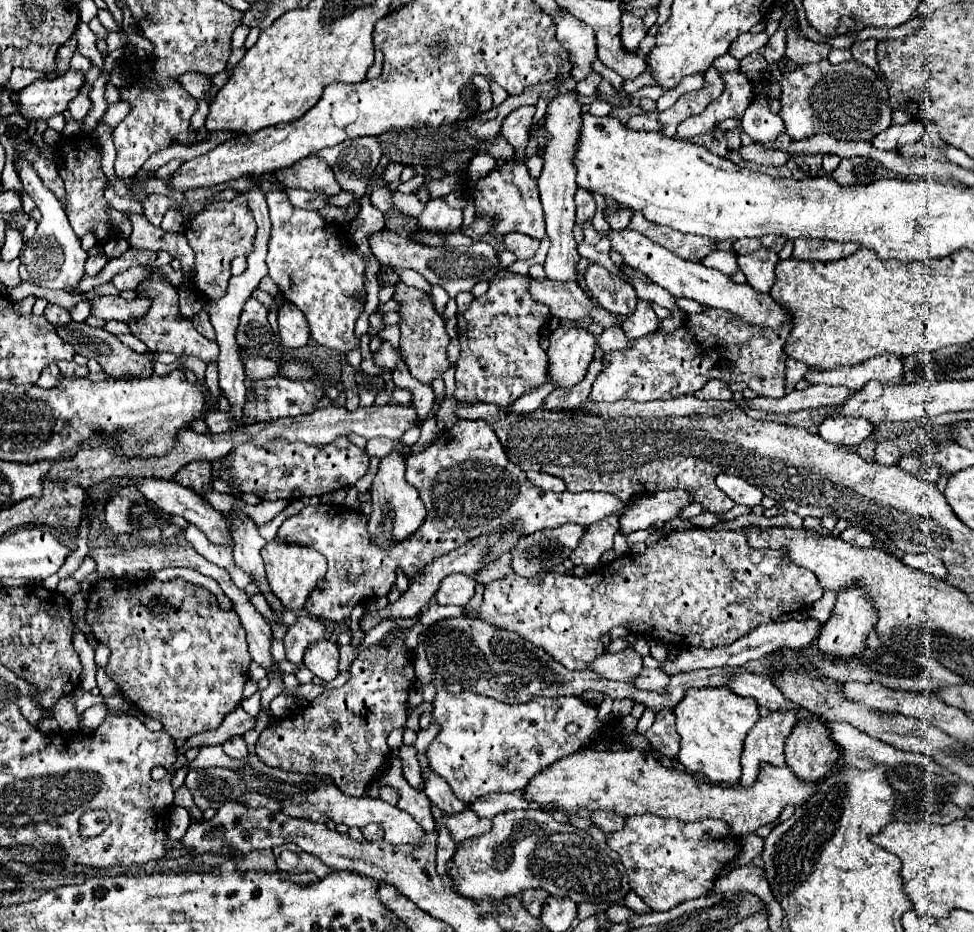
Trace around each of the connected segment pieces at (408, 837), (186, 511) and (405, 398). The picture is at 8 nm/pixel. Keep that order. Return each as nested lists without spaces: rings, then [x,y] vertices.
[[[315,784],[315,790],[307,792],[307,794],[299,794],[299,798],[277,798],[283,806],[283,814],[287,814],[289,818],[303,818],[303,820],[311,820],[311,822],[335,822],[335,824],[347,824],[347,826],[357,826],[363,828],[369,822],[375,822],[379,826],[383,826],[385,830],[385,838],[389,844],[411,844],[411,846],[419,846],[421,838],[425,836],[425,830],[415,822],[415,818],[403,810],[399,810],[397,806],[391,806],[383,800],[373,800],[373,798],[351,798],[347,794],[343,794],[339,788],[331,786],[331,784]]]
[[[143,480],[139,484],[139,490],[145,494],[145,498],[153,504],[157,504],[163,512],[167,514],[177,514],[177,516],[183,516],[187,522],[195,524],[213,544],[219,544],[219,546],[229,546],[233,544],[231,536],[229,536],[229,530],[227,530],[227,520],[225,520],[225,514],[217,512],[209,502],[205,502],[197,492],[193,492],[191,488],[185,488],[181,486],[179,482],[175,480]]]
[[[395,388],[389,404],[393,404],[393,406],[411,406],[411,392],[403,390],[403,388]]]

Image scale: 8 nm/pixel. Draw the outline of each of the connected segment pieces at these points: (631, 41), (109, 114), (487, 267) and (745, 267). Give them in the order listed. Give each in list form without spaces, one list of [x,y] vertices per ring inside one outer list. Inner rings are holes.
[[[633,14],[621,16],[621,46],[627,52],[635,52],[639,48],[639,42],[647,36],[647,30],[643,30],[643,20],[635,18]]]
[[[117,102],[117,104],[111,104],[103,116],[103,122],[109,124],[109,126],[117,126],[127,114],[131,112],[131,104],[127,102]]]
[[[387,228],[375,232],[369,236],[369,248],[373,256],[381,262],[381,266],[397,266],[397,268],[413,268],[417,270],[425,280],[431,284],[441,286],[451,298],[455,298],[461,292],[473,290],[473,286],[481,280],[491,280],[497,272],[497,254],[495,248],[485,242],[485,240],[475,240],[471,248],[449,248],[449,246],[439,246],[439,248],[427,248],[423,244],[417,244],[413,240],[405,240],[397,232],[391,232]]]
[[[759,248],[751,254],[737,256],[737,264],[747,276],[747,282],[757,292],[769,292],[775,282],[775,264],[779,262],[779,256],[767,248]]]

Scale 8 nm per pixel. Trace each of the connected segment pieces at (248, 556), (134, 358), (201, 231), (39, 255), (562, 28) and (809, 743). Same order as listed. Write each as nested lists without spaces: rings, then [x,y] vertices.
[[[237,506],[229,510],[229,516],[233,516],[233,520],[235,520],[235,530],[233,530],[233,534],[235,534],[235,550],[233,550],[235,564],[239,568],[243,568],[245,572],[253,574],[255,584],[259,586],[261,594],[267,598],[273,614],[275,616],[281,616],[283,614],[283,606],[275,598],[275,594],[271,594],[271,590],[267,586],[265,570],[263,570],[263,560],[261,560],[261,554],[259,554],[261,548],[267,542],[259,536],[257,524],[247,514],[243,514]]]
[[[69,322],[65,326],[57,326],[57,334],[59,334],[59,338],[63,338],[63,342],[71,344],[77,354],[81,354],[85,358],[95,358],[109,378],[121,380],[121,378],[151,378],[153,376],[153,364],[155,362],[151,360],[151,356],[133,352],[129,346],[121,344],[115,334],[109,334],[103,328],[93,328],[89,324]]]
[[[243,194],[231,202],[213,202],[201,214],[191,218],[191,222],[187,222],[185,236],[195,252],[193,286],[199,294],[209,300],[219,300],[227,292],[227,282],[231,278],[231,260],[237,256],[249,256],[253,250],[255,232],[257,224]]]
[[[17,142],[17,150],[13,154],[13,166],[19,170],[19,178],[23,182],[23,190],[35,200],[39,212],[41,212],[41,220],[37,224],[37,232],[31,240],[27,240],[21,248],[21,266],[19,266],[19,274],[23,280],[33,282],[37,286],[43,288],[61,288],[67,292],[73,292],[75,286],[81,282],[83,274],[85,274],[85,260],[87,260],[87,252],[81,248],[77,234],[71,230],[71,224],[67,220],[67,214],[61,206],[61,202],[57,200],[57,196],[43,186],[43,182],[39,180],[39,176],[35,174],[35,170],[31,170],[31,166],[27,166],[27,160],[23,158],[23,150],[29,146],[29,142]]]
[[[565,10],[553,16],[553,22],[557,30],[557,40],[565,46],[573,62],[571,76],[575,80],[583,80],[589,72],[593,72],[591,62],[597,56],[593,30],[585,22],[579,22],[573,14]]]
[[[799,720],[795,728],[791,730],[787,742],[785,742],[785,758],[787,766],[799,776],[799,780],[805,782],[821,782],[821,778],[835,766],[835,762],[841,758],[839,746],[831,740],[831,732],[823,722],[817,720]]]

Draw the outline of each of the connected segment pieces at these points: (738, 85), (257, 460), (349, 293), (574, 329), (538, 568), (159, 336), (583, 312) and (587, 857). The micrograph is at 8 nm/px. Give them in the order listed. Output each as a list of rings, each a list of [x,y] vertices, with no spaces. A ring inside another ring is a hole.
[[[721,72],[723,78],[723,94],[713,100],[701,114],[683,120],[677,126],[679,138],[691,138],[703,134],[703,130],[711,130],[719,120],[725,118],[743,118],[745,108],[753,102],[755,92],[751,80],[743,72]]]
[[[281,438],[265,444],[253,446],[245,442],[237,446],[229,458],[223,460],[221,478],[225,478],[225,468],[231,468],[231,476],[241,484],[241,490],[255,494],[261,500],[299,500],[303,496],[321,496],[339,488],[353,486],[361,476],[365,476],[369,466],[369,456],[365,450],[351,444],[347,438],[337,438],[325,446],[309,446],[303,442],[283,442]]]
[[[267,192],[267,206],[271,212],[271,240],[267,252],[269,276],[279,286],[285,300],[305,314],[317,344],[343,354],[357,348],[353,328],[365,306],[357,300],[357,294],[365,292],[363,258],[349,246],[337,226],[327,224],[317,212],[295,208],[285,192]]]
[[[559,326],[549,342],[549,380],[559,388],[579,384],[593,360],[595,336],[585,326]]]
[[[563,524],[521,538],[511,550],[511,568],[519,576],[535,576],[539,572],[553,570],[557,564],[563,564],[569,558],[581,536],[583,526]]]
[[[149,280],[143,282],[141,294],[151,294],[151,298],[155,298],[155,302],[151,304],[151,310],[147,314],[147,318],[143,318],[143,322],[133,322],[131,324],[131,332],[143,340],[147,344],[147,348],[151,352],[171,352],[177,356],[197,356],[201,358],[205,364],[217,364],[217,356],[219,356],[219,346],[215,342],[207,342],[207,338],[203,338],[193,322],[179,322],[179,318],[175,318],[175,314],[179,314],[179,296],[173,284],[169,284],[167,280]]]
[[[529,276],[531,298],[551,308],[551,314],[561,320],[581,320],[583,316],[591,316],[595,322],[601,322],[603,328],[615,326],[615,316],[603,308],[597,308],[587,294],[575,286],[575,282],[551,282],[535,280]]]
[[[509,810],[493,818],[493,828],[479,836],[463,840],[451,858],[451,880],[453,890],[475,902],[503,900],[507,896],[517,896],[529,888],[541,888],[551,896],[567,896],[573,902],[593,902],[593,904],[617,904],[629,892],[629,878],[619,860],[619,856],[605,844],[593,840],[585,830],[571,824],[557,822],[551,814],[543,810]]]

